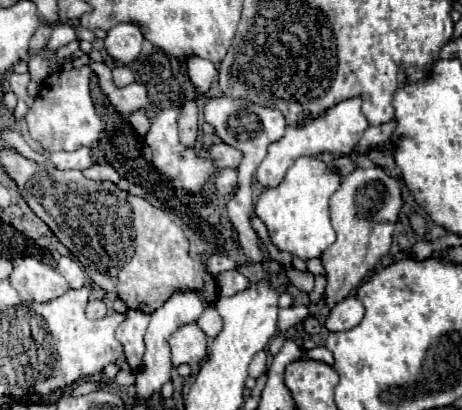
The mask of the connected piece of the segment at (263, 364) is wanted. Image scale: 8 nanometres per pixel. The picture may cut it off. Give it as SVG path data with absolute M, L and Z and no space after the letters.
M260 352L260 354L254 356L254 360L252 360L250 368L248 368L248 374L252 378L258 378L260 374L266 372L266 368L268 368L268 356L266 356L266 352Z

